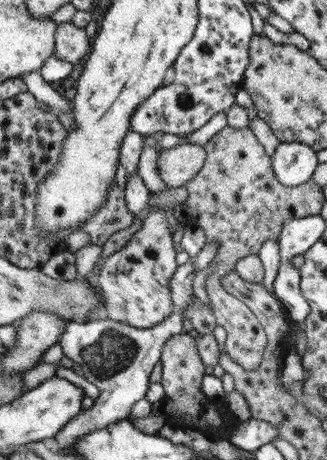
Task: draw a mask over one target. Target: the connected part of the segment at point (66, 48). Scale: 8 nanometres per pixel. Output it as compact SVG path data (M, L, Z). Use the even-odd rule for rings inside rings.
M66 21L56 28L54 55L73 65L82 63L90 53L91 44L92 40L84 29Z

